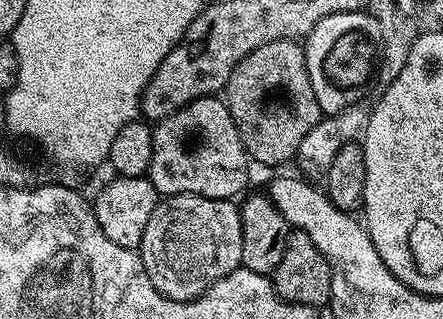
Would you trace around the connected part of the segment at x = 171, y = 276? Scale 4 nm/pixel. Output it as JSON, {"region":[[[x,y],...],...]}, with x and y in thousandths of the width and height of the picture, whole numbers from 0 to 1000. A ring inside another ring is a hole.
{"region":[[[379,611],[361,621],[359,639],[345,655],[345,680],[336,680],[336,705],[327,705],[327,730],[318,743],[309,784],[323,812],[327,856],[336,868],[336,881],[366,925],[411,950],[429,937],[442,937],[456,912],[472,906],[472,893],[499,881],[499,868],[526,856],[526,843],[544,834],[544,680],[540,677],[540,649],[519,624],[474,624],[451,611]]]}

